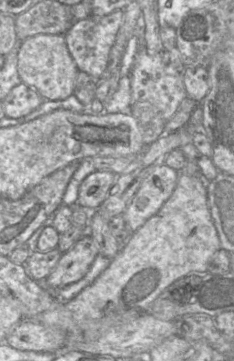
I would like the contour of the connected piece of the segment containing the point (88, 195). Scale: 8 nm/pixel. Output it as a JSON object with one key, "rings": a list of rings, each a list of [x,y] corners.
{"rings":[[[94,171],[79,187],[77,203],[86,208],[98,209],[107,198],[119,175],[112,171]]]}

